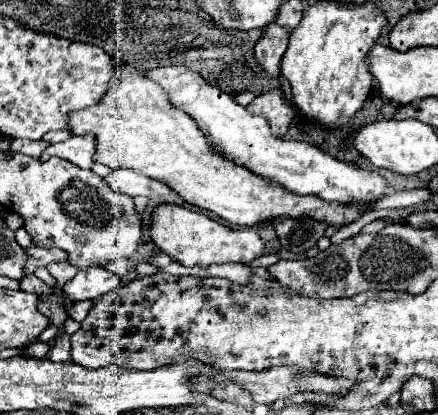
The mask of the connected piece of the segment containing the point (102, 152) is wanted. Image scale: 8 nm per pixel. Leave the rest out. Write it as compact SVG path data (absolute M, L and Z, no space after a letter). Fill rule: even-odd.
M115 59L115 75L101 101L93 107L71 113L69 131L73 135L93 133L97 163L111 169L127 167L145 173L171 187L185 203L207 209L231 225L253 227L277 217L297 219L305 215L341 227L357 221L365 211L369 211L369 203L363 205L363 201L329 203L315 195L295 195L211 151L195 121L171 105L163 87L141 75L137 69L129 69L121 59Z

